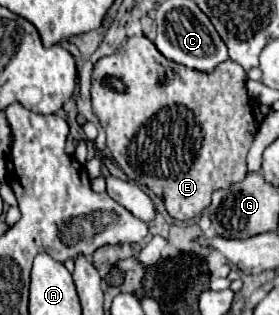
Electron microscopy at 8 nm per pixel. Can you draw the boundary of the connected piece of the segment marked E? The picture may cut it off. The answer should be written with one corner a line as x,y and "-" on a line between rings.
132,36
118,52
96,62
90,92
92,108
108,136
106,146
112,158
130,180
160,196
172,218
182,222
196,220
210,204
214,190
230,188
234,182
244,180
246,154
258,124
254,106
246,94
246,72
236,62
226,60
214,72
202,74
164,58
146,36

